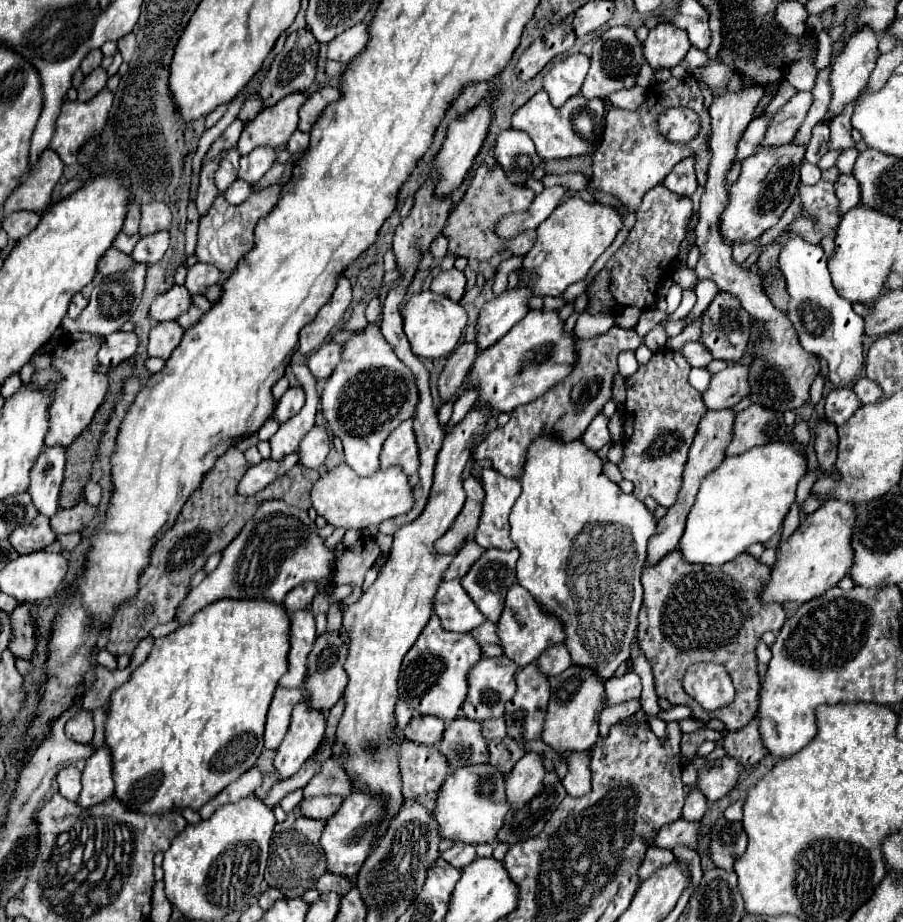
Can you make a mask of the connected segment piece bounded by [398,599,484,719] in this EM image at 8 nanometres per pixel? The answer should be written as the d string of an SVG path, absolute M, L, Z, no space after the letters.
M432 599L430 621L422 629L422 633L416 639L416 643L412 645L412 649L404 655L402 671L400 671L400 677L398 677L398 695L400 695L402 701L408 703L410 709L414 709L420 715L436 715L440 719L458 719L460 713L462 713L462 703L464 703L466 693L468 693L468 673L482 657L484 655L480 651L480 645L478 645L478 641L474 639L472 633L454 633L454 631L442 629L440 619L434 613L434 599Z

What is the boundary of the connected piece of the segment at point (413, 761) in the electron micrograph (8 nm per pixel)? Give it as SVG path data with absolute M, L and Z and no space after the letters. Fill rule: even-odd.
M404 739L398 745L398 753L404 799L418 799L442 789L442 783L450 775L450 765L436 747L414 745L414 741Z

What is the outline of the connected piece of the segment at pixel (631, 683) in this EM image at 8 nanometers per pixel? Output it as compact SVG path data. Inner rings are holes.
M628 671L622 679L608 679L606 681L606 705L614 705L620 701L640 697L642 683L634 671Z

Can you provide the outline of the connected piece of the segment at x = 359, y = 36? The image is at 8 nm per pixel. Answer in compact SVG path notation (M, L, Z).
M358 23L328 43L328 59L350 63L356 55L360 55L366 49L368 41L370 41L368 23Z

